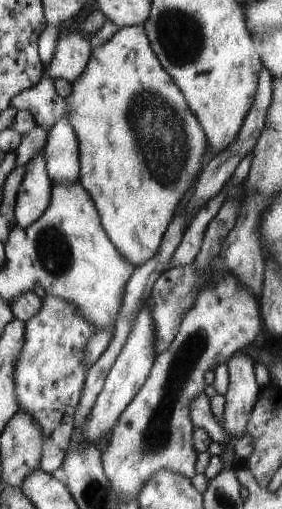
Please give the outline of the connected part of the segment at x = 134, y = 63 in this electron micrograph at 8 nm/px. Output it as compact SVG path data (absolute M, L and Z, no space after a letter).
M143 24L119 28L109 41L91 51L83 73L70 87L69 99L63 98L62 117L68 118L77 138L78 181L94 201L113 245L133 267L142 266L159 249L179 199L203 169L207 138L181 90L155 57Z

